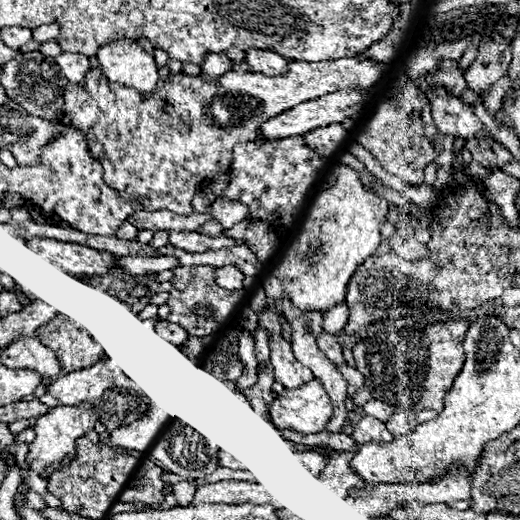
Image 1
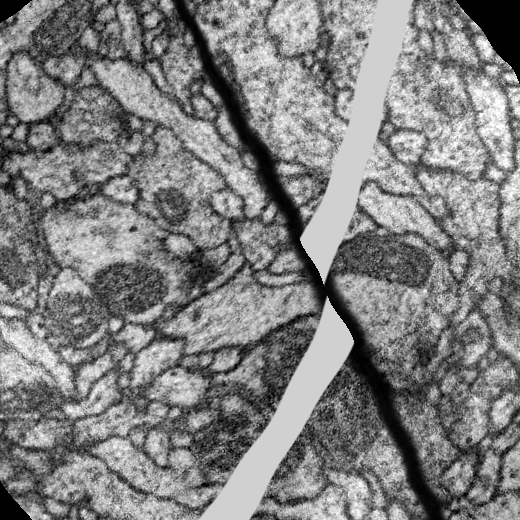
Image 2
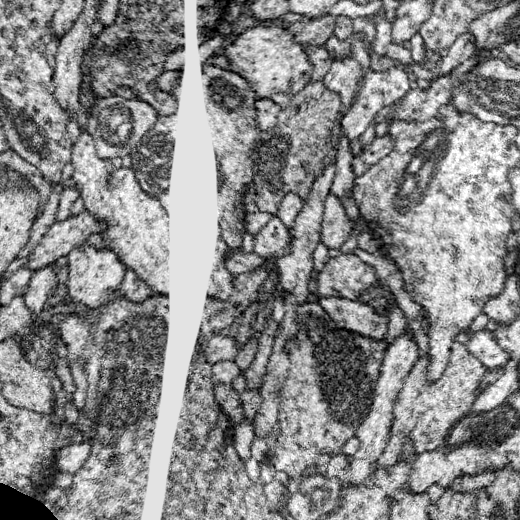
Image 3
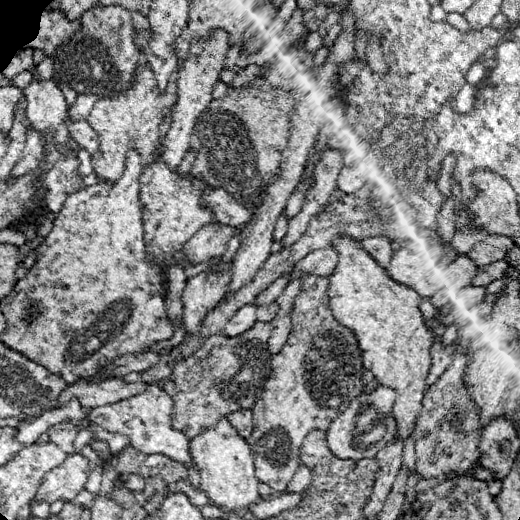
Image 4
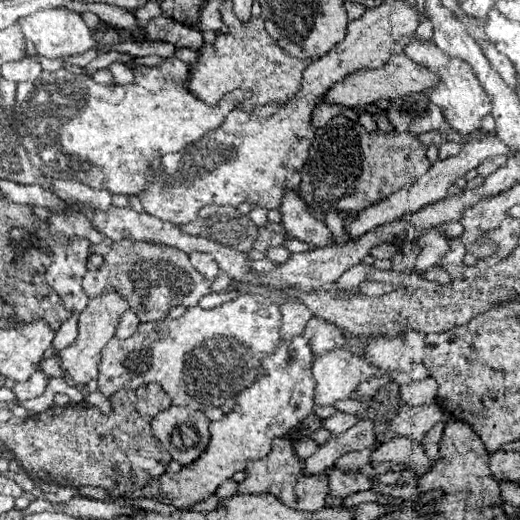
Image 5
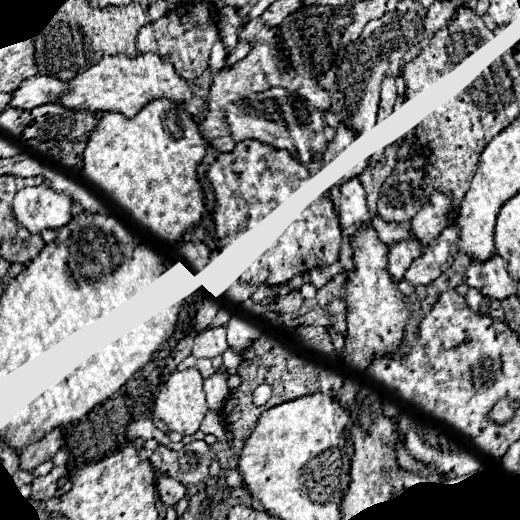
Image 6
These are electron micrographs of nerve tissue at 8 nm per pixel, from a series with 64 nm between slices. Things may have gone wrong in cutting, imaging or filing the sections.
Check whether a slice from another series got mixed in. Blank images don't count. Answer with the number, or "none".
6

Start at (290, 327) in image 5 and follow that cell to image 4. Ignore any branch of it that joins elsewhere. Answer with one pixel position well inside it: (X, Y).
(324, 262)

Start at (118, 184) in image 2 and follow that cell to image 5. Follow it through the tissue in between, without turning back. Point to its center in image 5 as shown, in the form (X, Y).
(128, 324)

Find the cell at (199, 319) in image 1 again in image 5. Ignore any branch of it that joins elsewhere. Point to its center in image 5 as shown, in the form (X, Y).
(154, 278)

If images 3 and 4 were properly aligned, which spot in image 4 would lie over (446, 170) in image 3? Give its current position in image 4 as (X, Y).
(83, 315)

